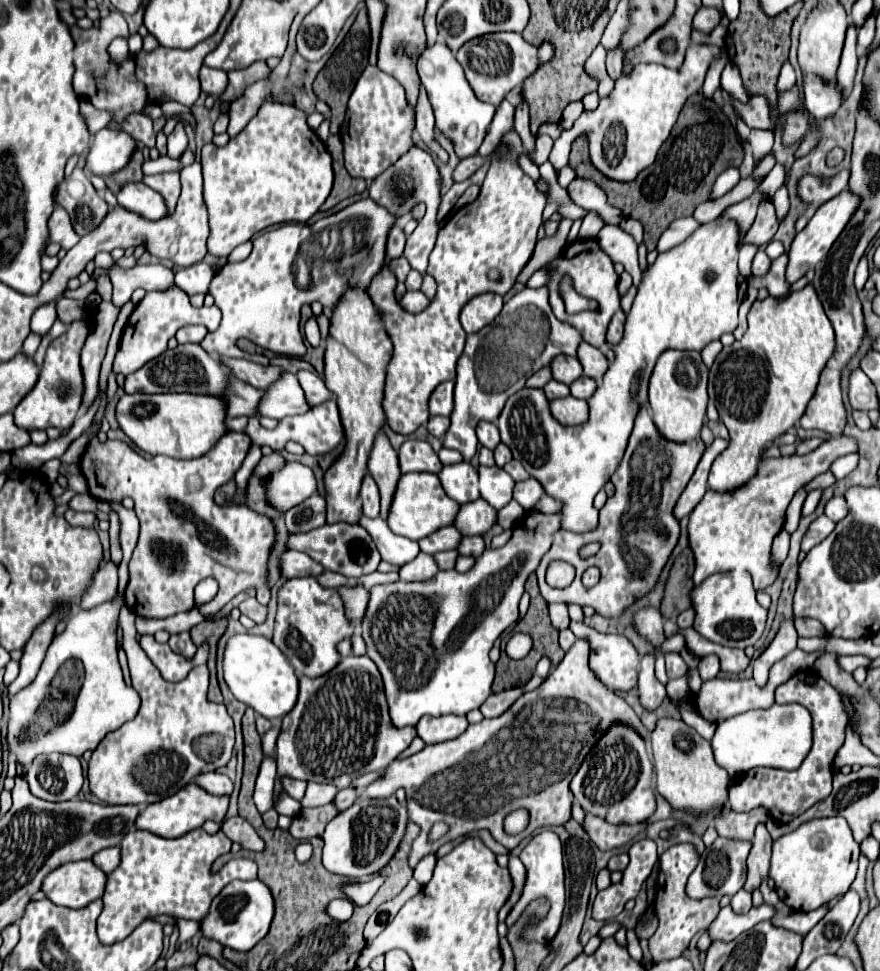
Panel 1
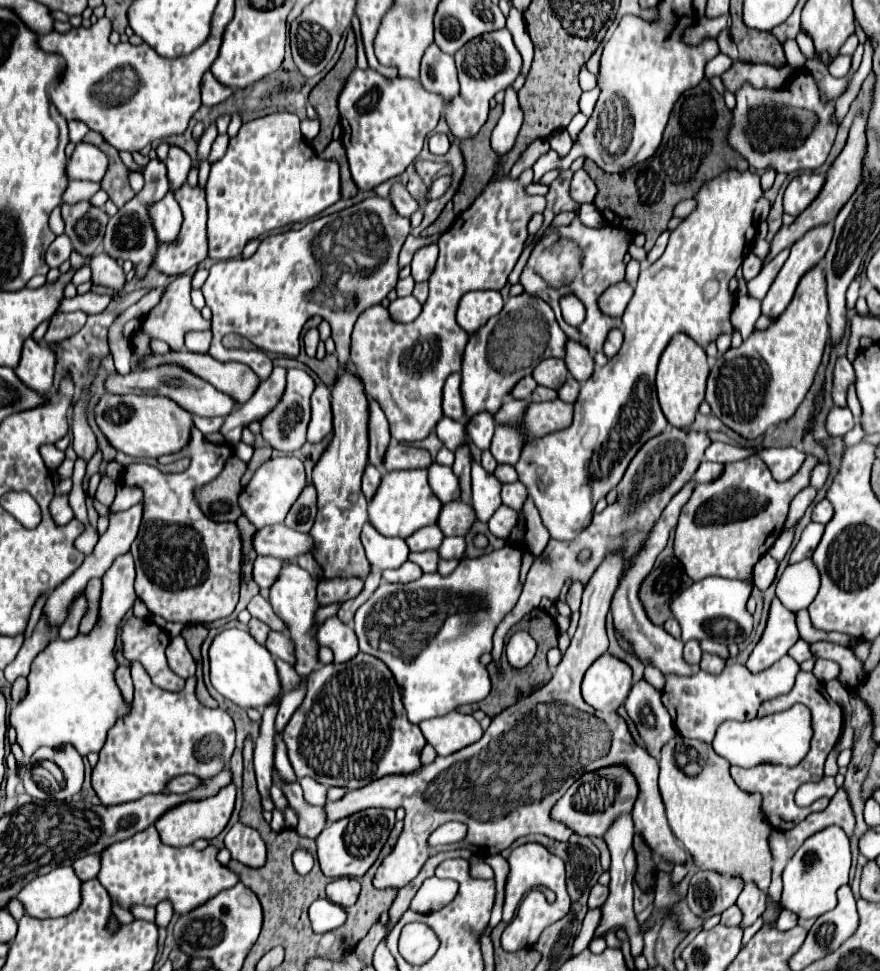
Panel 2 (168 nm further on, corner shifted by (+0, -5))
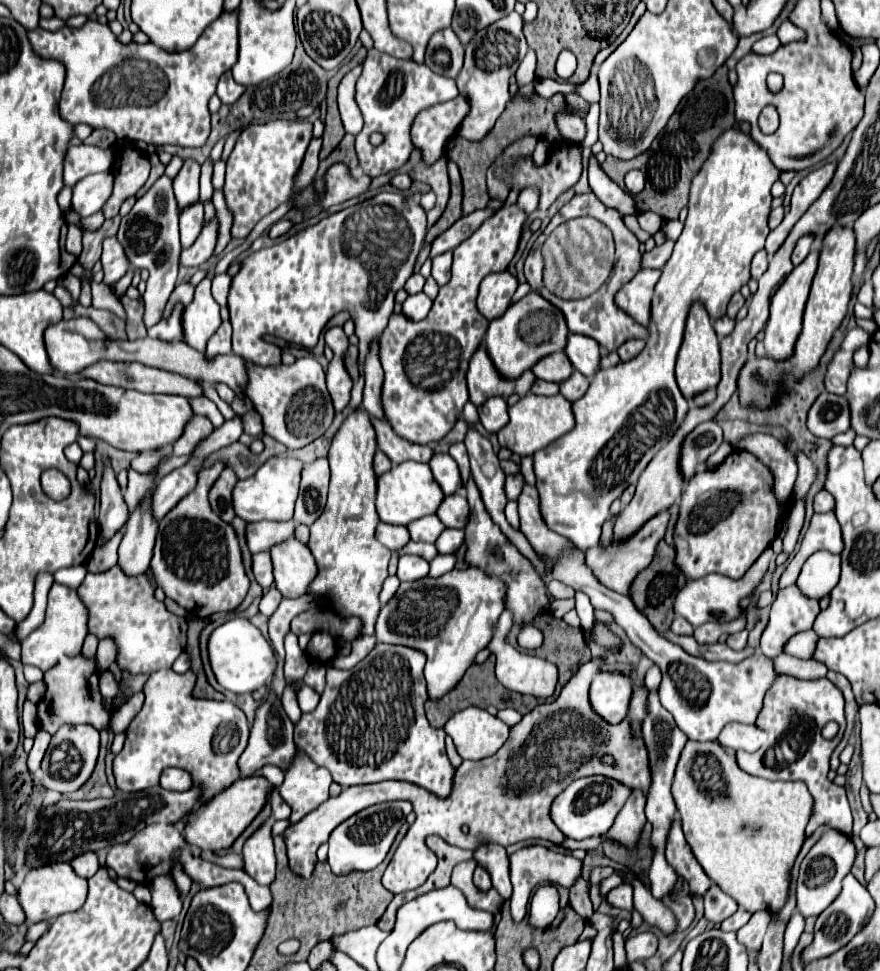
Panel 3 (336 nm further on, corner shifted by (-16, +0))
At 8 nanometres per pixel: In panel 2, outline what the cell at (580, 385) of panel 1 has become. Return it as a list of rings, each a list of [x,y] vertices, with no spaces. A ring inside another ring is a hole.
[[[568,377],[566,383],[558,389],[558,399],[562,399],[564,403],[574,403],[578,399],[578,393],[580,393],[580,383]]]

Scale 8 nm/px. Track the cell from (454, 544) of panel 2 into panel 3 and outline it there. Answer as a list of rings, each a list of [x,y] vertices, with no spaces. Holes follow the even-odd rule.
[[[446,528],[444,534],[440,534],[440,538],[436,540],[436,548],[440,550],[440,554],[452,554],[462,544],[464,544],[464,530],[452,530],[452,528]]]

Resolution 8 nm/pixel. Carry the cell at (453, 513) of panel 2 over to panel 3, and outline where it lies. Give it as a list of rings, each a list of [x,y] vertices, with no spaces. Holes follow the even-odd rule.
[[[464,494],[446,496],[436,514],[444,522],[446,528],[464,528],[470,518],[470,506],[468,506],[466,496]]]

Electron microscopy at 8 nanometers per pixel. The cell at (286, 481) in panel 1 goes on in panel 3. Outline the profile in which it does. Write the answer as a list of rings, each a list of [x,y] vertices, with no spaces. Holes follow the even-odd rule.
[[[288,456],[270,458],[264,466],[260,466],[260,470],[254,476],[240,480],[236,484],[236,488],[232,492],[236,516],[244,518],[246,522],[262,522],[262,520],[284,522],[284,520],[290,520],[294,514],[296,498],[300,494],[302,470],[304,470],[304,462],[298,458],[288,458]]]

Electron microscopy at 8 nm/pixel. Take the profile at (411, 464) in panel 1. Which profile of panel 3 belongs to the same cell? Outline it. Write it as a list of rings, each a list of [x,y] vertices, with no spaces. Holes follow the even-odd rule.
[[[372,418],[376,436],[378,436],[378,448],[394,462],[394,464],[402,464],[406,460],[416,460],[416,462],[428,462],[434,456],[434,450],[430,446],[420,446],[414,442],[408,442],[400,436],[394,434],[392,426],[388,426],[388,422],[378,422],[376,418]]]

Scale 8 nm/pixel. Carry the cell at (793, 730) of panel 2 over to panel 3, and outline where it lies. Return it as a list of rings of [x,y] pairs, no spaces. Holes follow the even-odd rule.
[[[732,722],[724,726],[720,732],[718,742],[724,748],[732,750],[746,750],[746,752],[756,752],[762,746],[762,730],[756,724],[742,724],[742,722]]]

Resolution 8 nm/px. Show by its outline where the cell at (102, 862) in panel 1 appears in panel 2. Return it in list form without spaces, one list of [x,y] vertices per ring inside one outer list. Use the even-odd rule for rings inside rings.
[[[86,855],[84,859],[76,859],[76,863],[72,863],[72,867],[74,867],[80,881],[94,879],[100,871],[100,857],[98,855]]]

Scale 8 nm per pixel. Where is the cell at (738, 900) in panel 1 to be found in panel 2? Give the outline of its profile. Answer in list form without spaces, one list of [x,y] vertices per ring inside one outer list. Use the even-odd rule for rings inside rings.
[[[732,905],[730,909],[726,909],[720,917],[722,917],[722,919],[720,919],[720,923],[722,923],[722,925],[728,925],[728,927],[738,925],[738,923],[742,921],[742,913],[740,913],[740,909],[738,909],[736,905]]]

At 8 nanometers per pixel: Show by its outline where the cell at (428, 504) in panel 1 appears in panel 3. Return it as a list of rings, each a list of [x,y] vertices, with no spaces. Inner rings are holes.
[[[410,460],[410,462],[394,466],[388,474],[382,474],[378,478],[376,510],[378,510],[378,516],[382,522],[408,526],[410,522],[418,520],[418,518],[424,518],[428,514],[436,514],[442,500],[444,500],[444,492],[440,488],[440,484],[434,480],[428,464]]]

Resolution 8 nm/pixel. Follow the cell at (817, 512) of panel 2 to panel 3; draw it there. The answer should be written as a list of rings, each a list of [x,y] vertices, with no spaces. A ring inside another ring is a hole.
[[[826,490],[816,494],[816,498],[814,498],[814,510],[816,512],[832,512],[834,510],[834,498],[832,498],[832,494],[828,494]]]

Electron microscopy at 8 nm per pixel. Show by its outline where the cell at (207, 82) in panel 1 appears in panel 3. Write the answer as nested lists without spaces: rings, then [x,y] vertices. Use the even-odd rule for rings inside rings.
[[[224,72],[218,82],[218,92],[216,92],[222,104],[234,104],[242,96],[242,92],[244,92],[244,86],[236,84],[230,72]]]

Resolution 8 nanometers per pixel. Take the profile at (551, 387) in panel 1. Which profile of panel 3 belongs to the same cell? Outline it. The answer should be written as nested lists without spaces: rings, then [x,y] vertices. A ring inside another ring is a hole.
[[[536,380],[532,386],[532,394],[542,394],[542,396],[554,396],[560,392],[560,386],[554,382],[546,382],[546,380]]]

